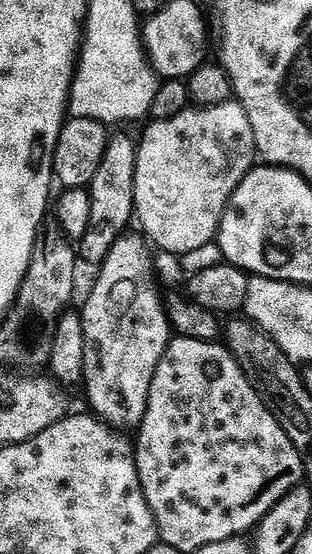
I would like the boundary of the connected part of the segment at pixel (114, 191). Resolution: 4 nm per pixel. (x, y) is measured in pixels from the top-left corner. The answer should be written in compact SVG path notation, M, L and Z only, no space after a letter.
M119 133L110 138L107 142L107 150L105 151L105 159L101 159L101 167L97 167L97 175L93 175L89 192L91 195L91 214L89 215L89 227L85 231L85 235L81 238L83 245L83 253L81 249L81 257L87 261L95 261L101 263L107 258L109 247L113 247L113 243L128 230L132 224L133 214L135 212L135 154L137 152L137 141L133 136L126 137L125 134Z

